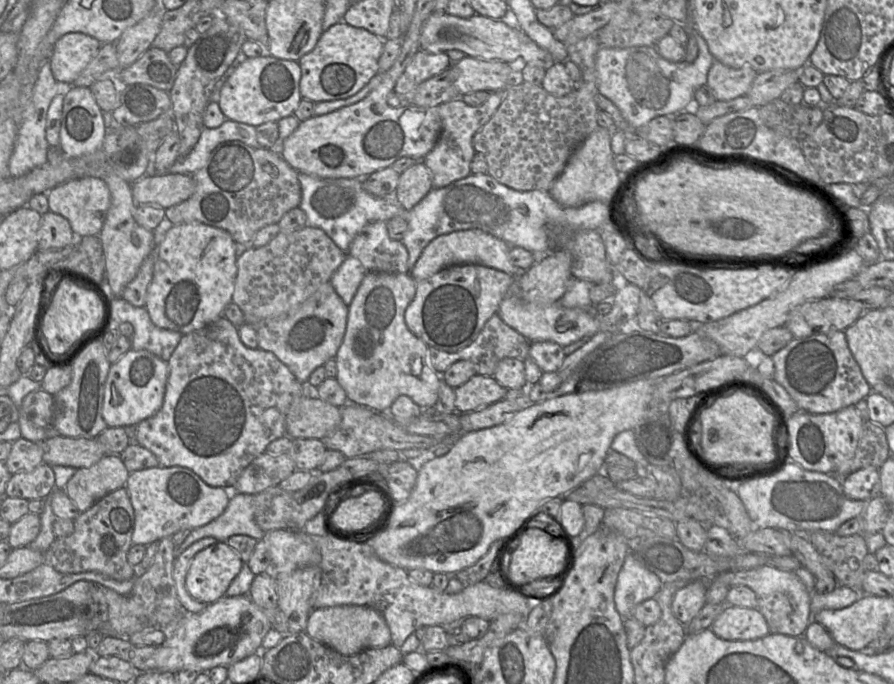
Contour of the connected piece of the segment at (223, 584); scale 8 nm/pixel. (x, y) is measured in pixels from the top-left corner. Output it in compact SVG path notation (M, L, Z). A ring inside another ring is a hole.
M217 542L197 552L187 570L185 588L192 598L212 604L222 598L243 565L226 542Z

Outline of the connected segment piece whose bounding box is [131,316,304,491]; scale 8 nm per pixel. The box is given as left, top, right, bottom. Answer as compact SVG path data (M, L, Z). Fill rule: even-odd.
M220 316L199 330L181 337L169 361L169 374L161 409L153 416L142 420L136 429L135 441L150 450L158 459L159 466L182 466L198 474L203 481L213 487L223 487L233 491L233 485L241 472L258 456L266 452L267 446L274 440L286 435L286 415L295 399L304 395L304 384L297 380L289 368L272 352L259 348L246 347L240 340L238 327L225 316Z

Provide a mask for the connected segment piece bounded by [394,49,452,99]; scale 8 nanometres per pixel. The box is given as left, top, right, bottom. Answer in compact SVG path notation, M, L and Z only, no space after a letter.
M420 49L398 79L394 91L404 99L409 99L422 82L442 73L451 65L447 53L431 53Z

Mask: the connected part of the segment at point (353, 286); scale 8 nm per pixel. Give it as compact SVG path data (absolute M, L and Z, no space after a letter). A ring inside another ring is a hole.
M347 255L331 277L331 284L347 306L351 304L367 272L357 258Z

